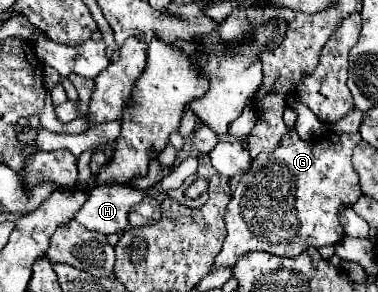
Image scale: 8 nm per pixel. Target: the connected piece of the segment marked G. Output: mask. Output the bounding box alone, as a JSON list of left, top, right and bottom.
[214,128,360,266]

